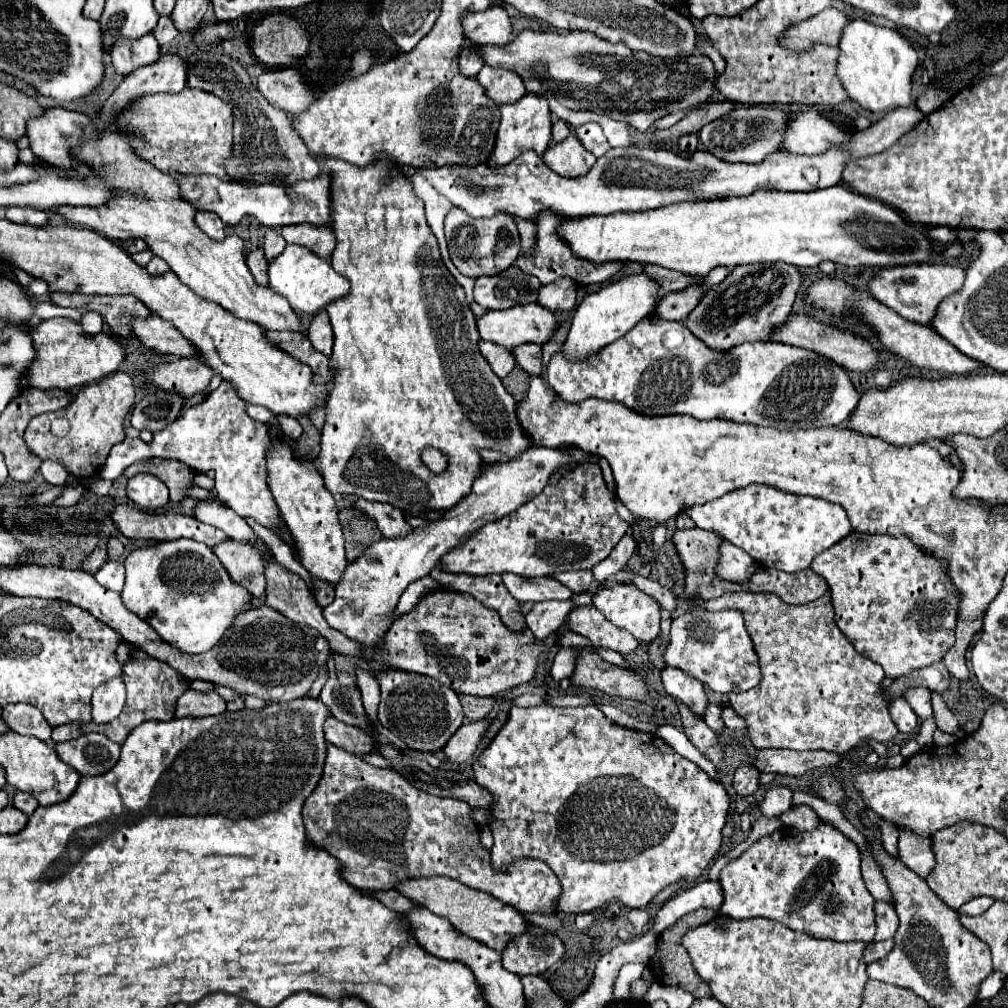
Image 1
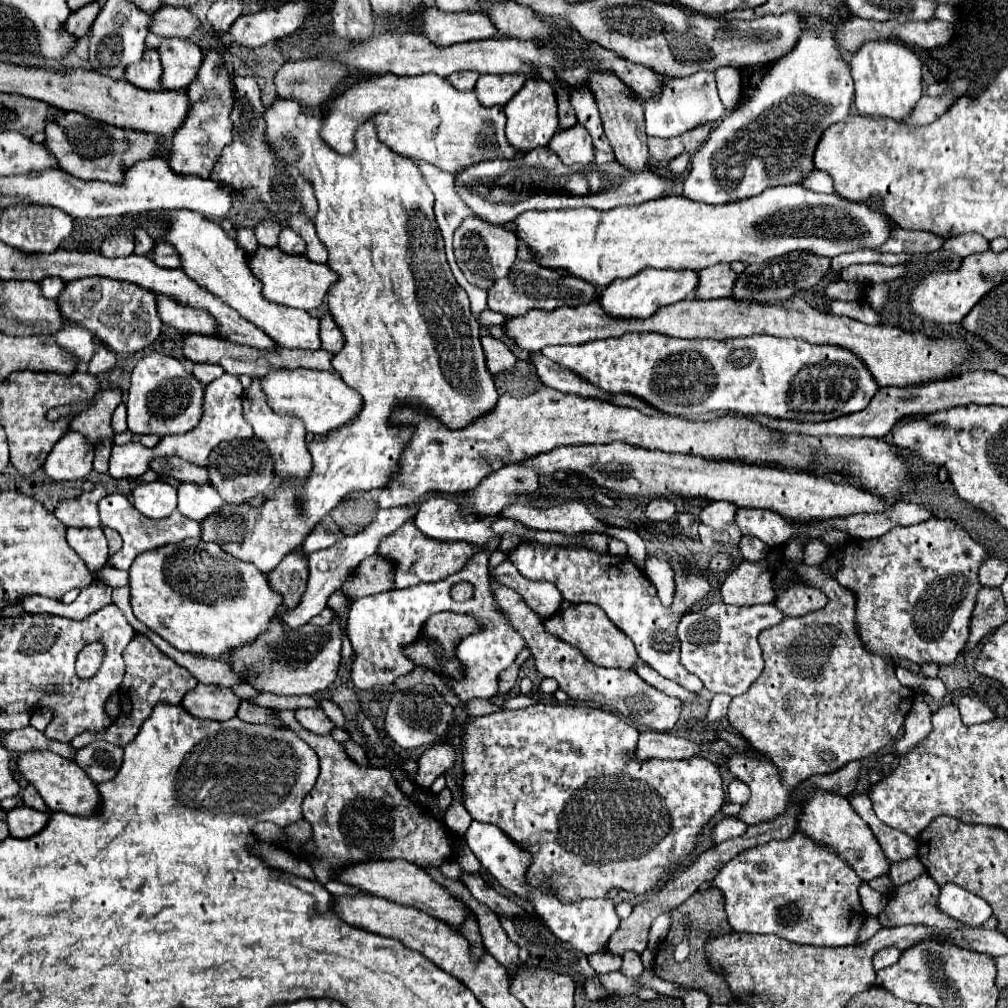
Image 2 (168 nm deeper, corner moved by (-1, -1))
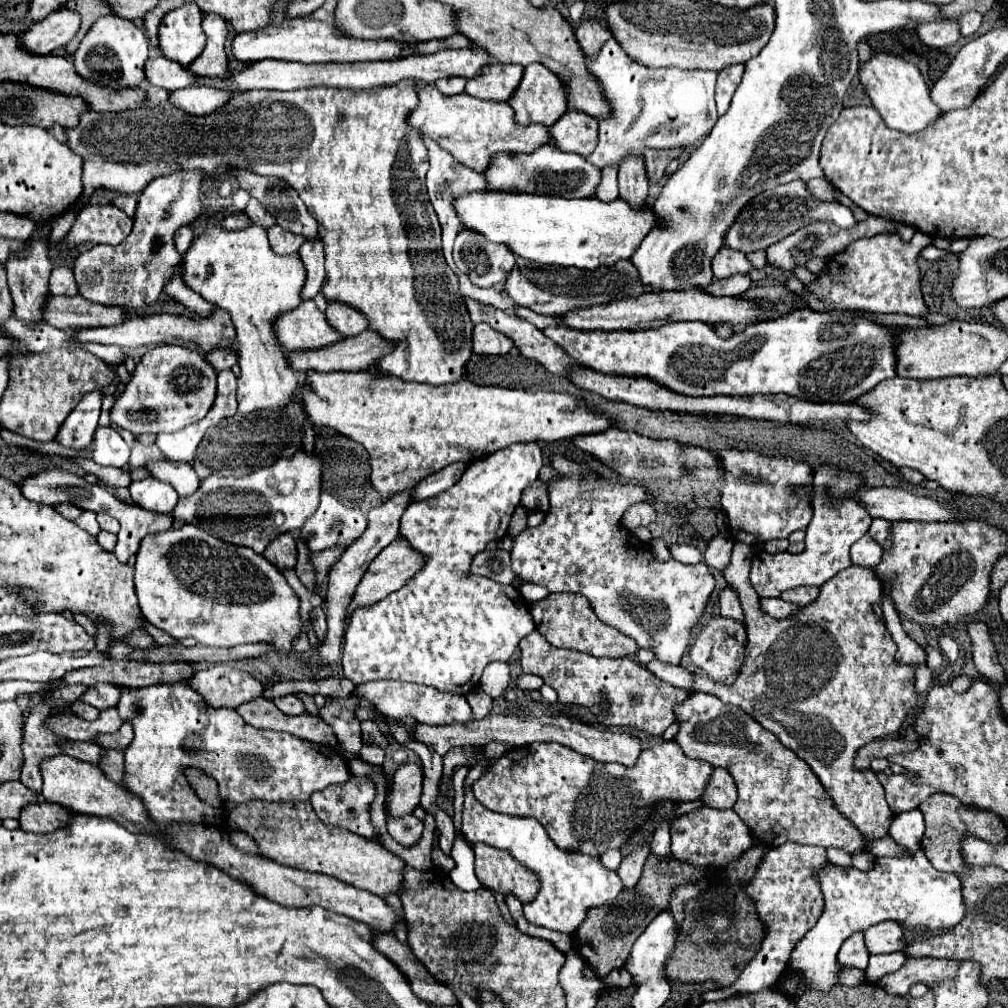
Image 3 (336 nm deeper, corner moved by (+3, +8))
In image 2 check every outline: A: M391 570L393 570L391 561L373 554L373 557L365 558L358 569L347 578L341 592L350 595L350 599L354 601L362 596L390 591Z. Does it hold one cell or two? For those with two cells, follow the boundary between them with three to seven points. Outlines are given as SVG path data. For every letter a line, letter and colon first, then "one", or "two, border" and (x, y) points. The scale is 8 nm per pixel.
A: one

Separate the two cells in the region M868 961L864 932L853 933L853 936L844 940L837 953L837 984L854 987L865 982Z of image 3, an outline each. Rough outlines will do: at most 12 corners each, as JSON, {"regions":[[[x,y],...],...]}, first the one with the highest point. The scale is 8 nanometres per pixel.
{"regions":[[[864,932],[844,940],[837,964],[865,972],[869,954]],[[838,965],[837,984],[854,987],[865,982],[865,972]]]}

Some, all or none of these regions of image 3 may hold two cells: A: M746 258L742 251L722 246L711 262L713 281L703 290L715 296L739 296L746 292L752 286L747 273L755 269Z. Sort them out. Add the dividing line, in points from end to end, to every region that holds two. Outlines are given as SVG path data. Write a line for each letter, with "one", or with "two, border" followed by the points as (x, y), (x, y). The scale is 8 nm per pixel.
A: two, border (746, 274), (739, 273), (722, 279), (713, 279)

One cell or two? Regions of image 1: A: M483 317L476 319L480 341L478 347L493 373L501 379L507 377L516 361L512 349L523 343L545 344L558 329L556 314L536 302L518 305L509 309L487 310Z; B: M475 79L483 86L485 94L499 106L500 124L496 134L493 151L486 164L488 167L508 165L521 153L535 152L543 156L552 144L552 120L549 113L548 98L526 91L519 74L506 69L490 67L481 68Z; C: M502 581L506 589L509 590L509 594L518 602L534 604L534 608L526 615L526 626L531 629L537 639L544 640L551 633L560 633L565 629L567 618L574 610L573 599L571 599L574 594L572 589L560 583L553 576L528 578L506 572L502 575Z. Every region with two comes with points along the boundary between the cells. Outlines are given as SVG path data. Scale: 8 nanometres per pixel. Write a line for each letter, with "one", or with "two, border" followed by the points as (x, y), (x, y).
A: two, border (480, 340), (487, 340), (511, 350)
B: two, border (527, 92), (515, 102), (503, 103), (499, 106)
C: two, border (570, 598), (540, 600), (534, 604)

